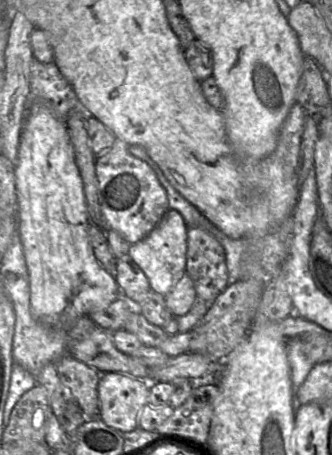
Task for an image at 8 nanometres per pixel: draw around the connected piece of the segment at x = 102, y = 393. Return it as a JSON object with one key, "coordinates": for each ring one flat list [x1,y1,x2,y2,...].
{"coordinates":[[106,372,98,384,99,418,109,427,128,433,138,427,138,415,148,404,151,381]]}

